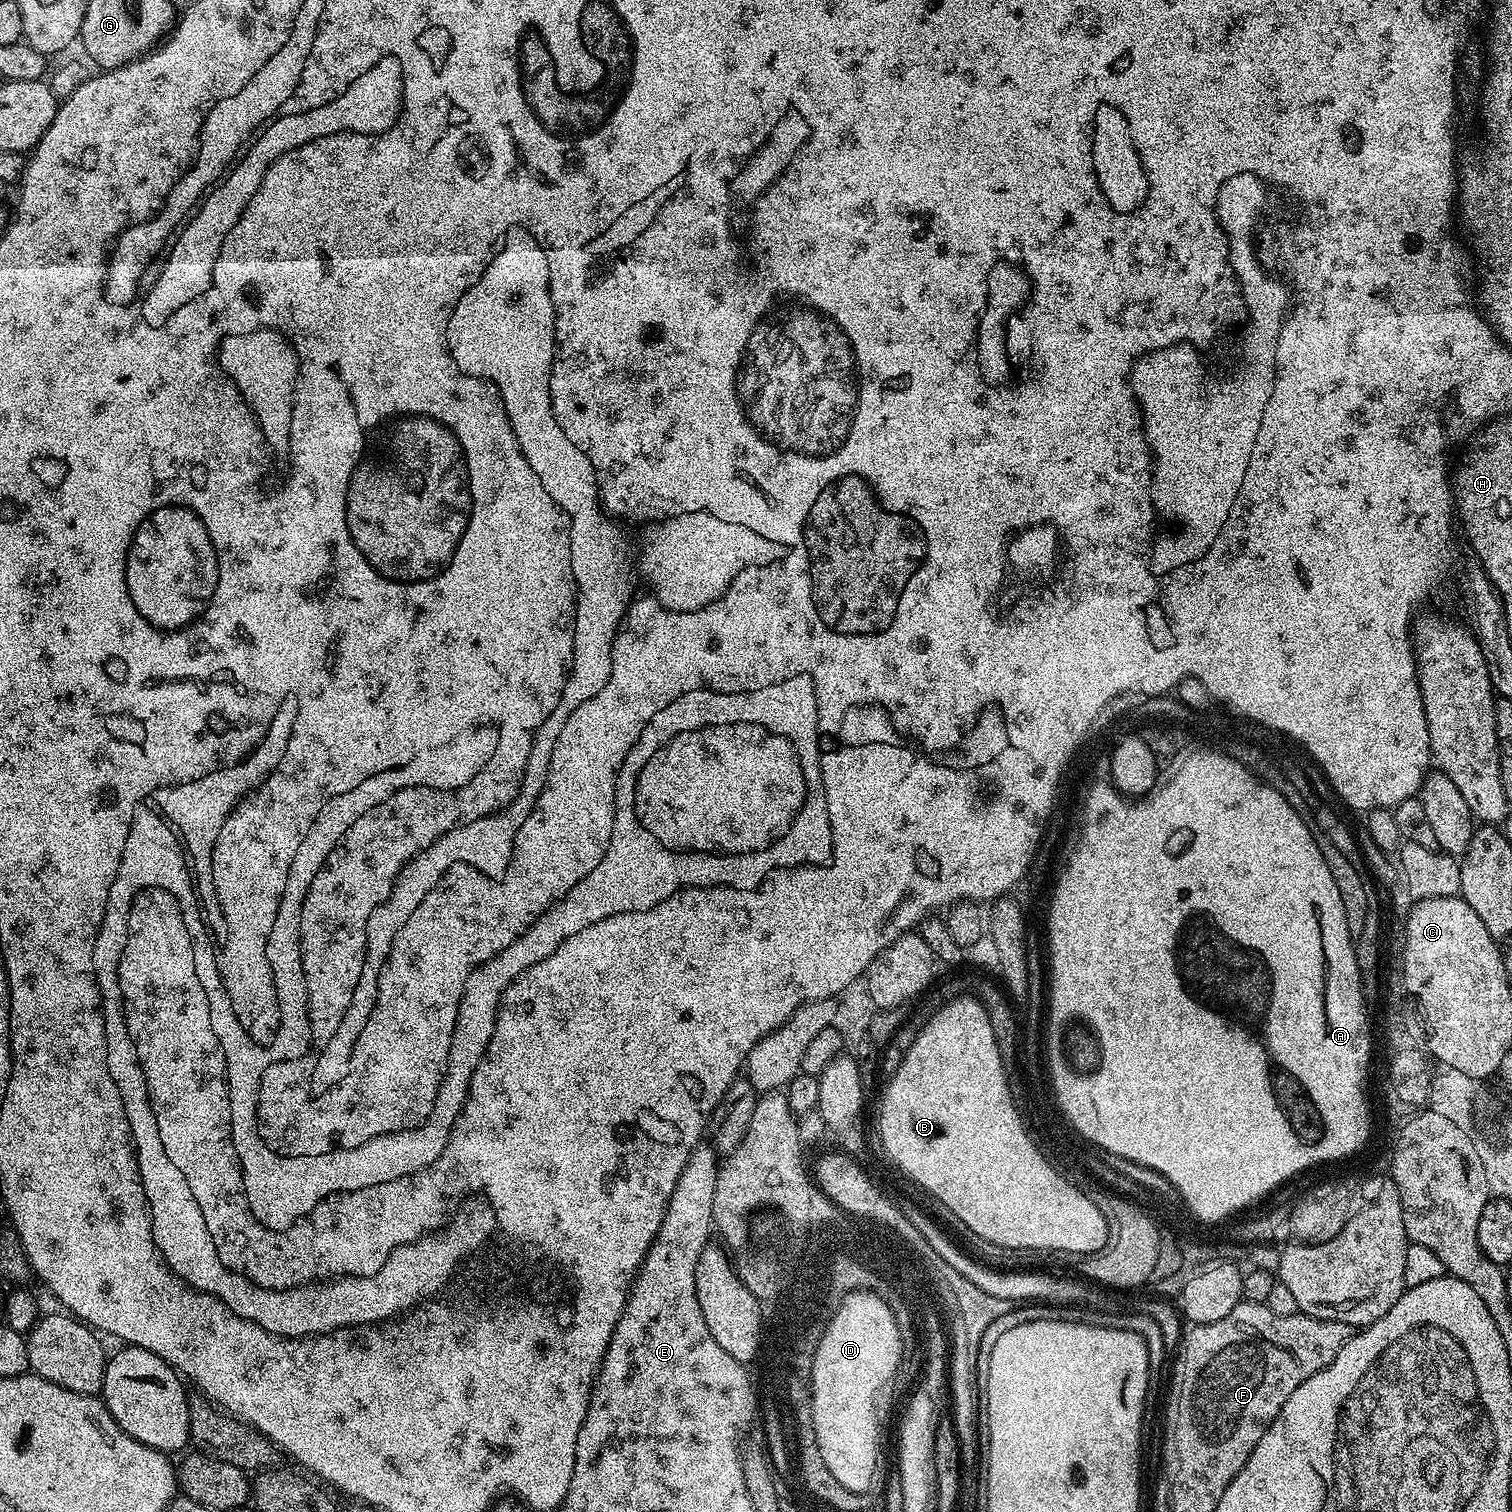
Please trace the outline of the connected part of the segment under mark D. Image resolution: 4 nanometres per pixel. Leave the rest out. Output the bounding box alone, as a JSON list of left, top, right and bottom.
[810,1291,900,1492]

